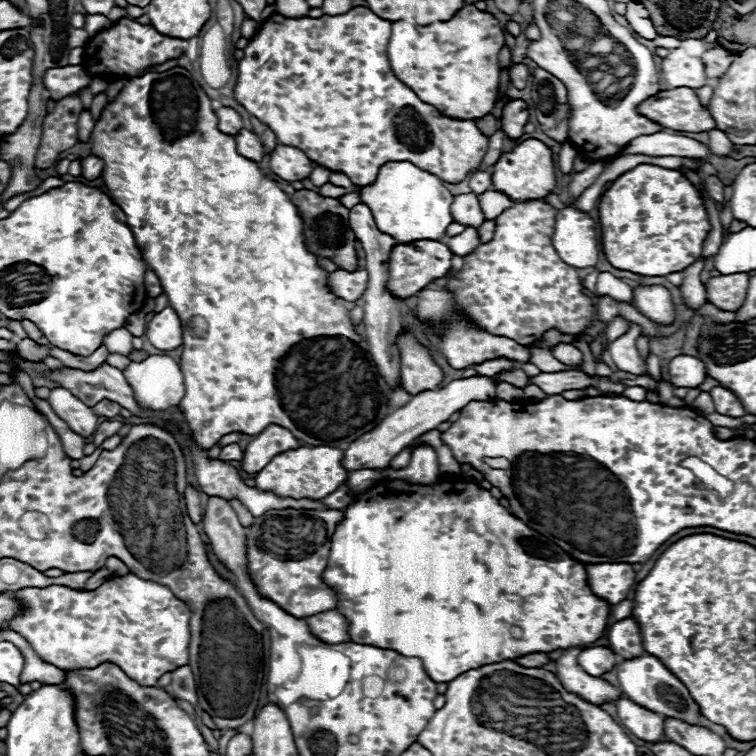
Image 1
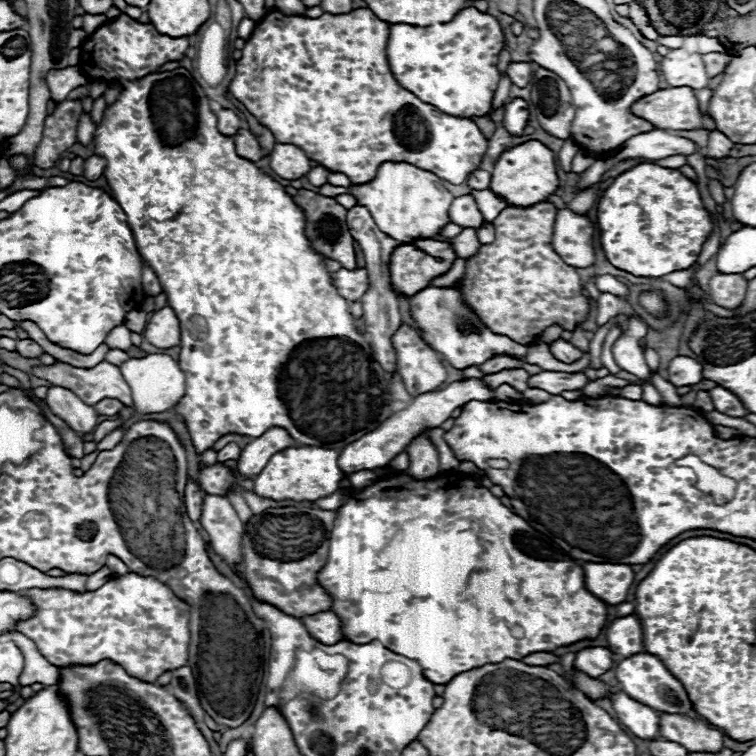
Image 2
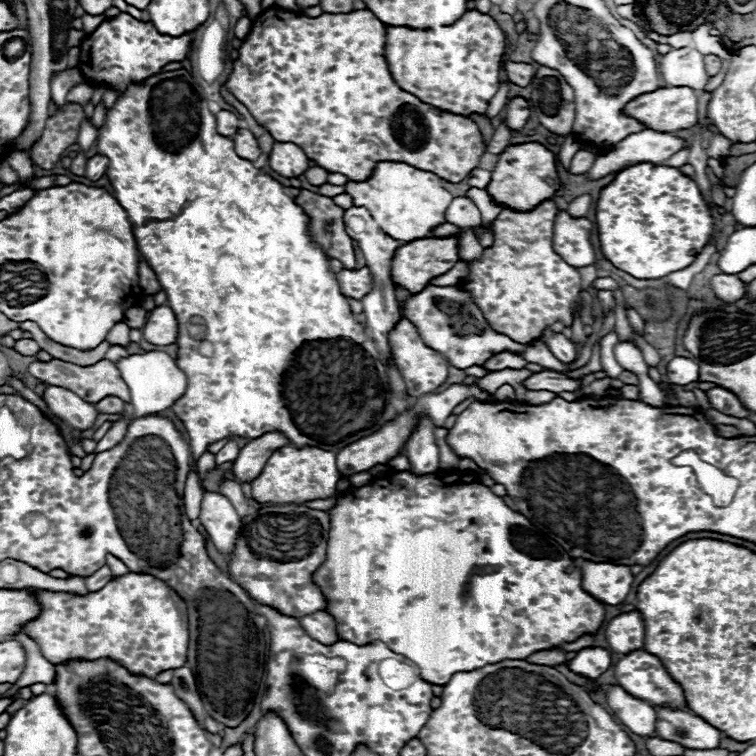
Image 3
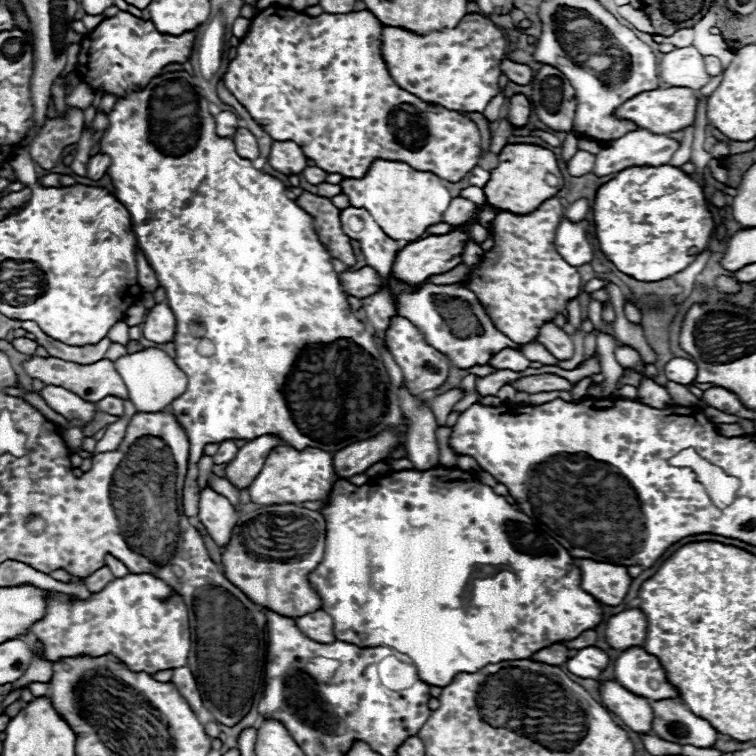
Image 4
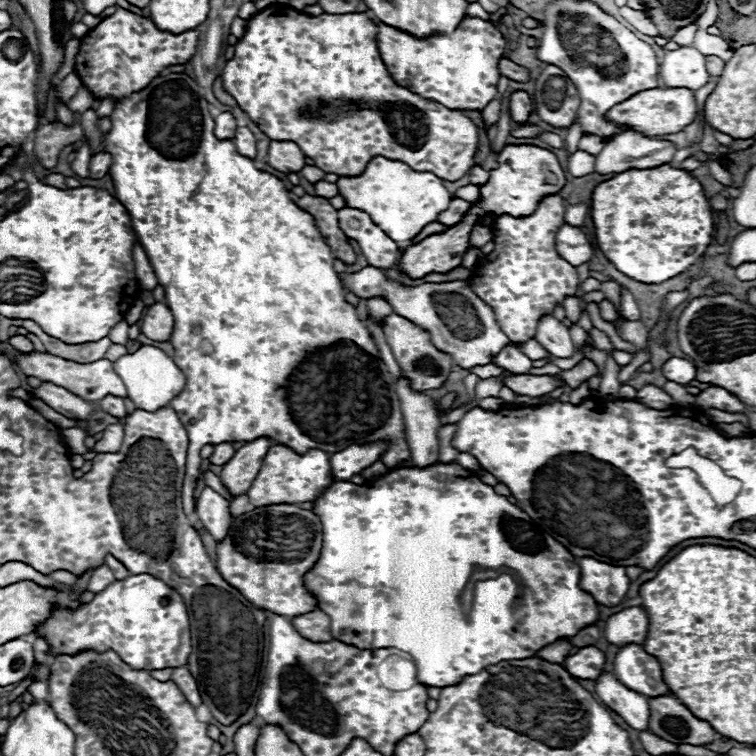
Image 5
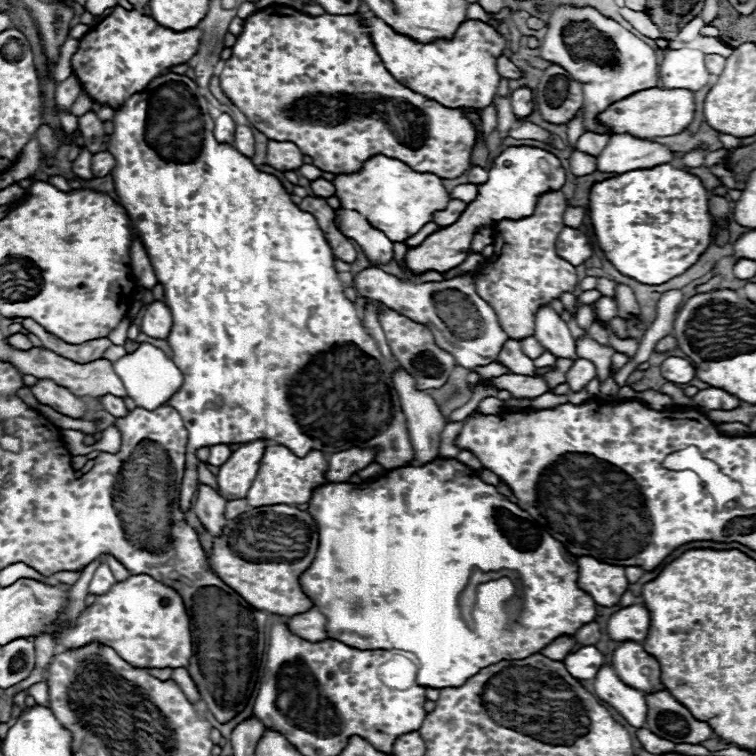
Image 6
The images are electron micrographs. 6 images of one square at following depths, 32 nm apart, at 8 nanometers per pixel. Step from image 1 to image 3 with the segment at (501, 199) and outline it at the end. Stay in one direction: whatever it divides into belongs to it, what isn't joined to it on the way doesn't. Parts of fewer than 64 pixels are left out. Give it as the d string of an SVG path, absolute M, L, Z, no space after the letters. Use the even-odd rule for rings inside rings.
M470 188L470 190L466 190L464 196L470 198L472 202L476 202L476 206L480 210L480 216L482 216L482 226L490 226L494 222L496 214L500 214L500 210L502 210L502 206L498 206L498 204L492 202L492 198L488 196L486 190Z

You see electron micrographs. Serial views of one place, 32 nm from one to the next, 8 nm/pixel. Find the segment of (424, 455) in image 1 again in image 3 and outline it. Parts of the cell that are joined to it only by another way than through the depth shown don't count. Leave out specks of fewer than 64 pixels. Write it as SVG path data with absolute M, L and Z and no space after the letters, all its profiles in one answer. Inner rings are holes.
M422 418L404 446L404 452L412 464L410 470L416 474L438 470L438 446L434 442L434 428L436 426L430 418Z

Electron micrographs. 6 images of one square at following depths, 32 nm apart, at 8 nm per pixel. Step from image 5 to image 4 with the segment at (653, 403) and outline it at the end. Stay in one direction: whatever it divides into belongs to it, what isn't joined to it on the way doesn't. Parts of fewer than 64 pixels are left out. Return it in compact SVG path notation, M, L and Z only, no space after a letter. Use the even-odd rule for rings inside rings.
M644 380L644 382L642 382L642 386L638 388L638 400L640 400L642 404L646 404L646 406L660 408L660 410L672 404L670 394L668 394L662 386L654 384L652 380Z

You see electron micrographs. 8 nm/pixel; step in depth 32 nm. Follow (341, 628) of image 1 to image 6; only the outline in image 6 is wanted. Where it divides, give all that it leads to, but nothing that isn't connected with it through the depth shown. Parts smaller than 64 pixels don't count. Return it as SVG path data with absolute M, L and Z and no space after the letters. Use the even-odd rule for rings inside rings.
M316 608L302 612L302 614L296 614L286 620L286 626L292 634L296 634L304 640L310 640L310 642L320 642L320 640L328 638L324 624L326 624L326 618Z

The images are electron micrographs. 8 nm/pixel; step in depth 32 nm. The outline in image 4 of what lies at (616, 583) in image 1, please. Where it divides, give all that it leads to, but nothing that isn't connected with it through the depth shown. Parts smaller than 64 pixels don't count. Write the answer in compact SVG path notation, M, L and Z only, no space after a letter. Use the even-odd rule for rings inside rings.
M590 558L580 560L582 572L582 590L592 594L600 604L618 606L628 594L632 578L626 572L626 566L614 566L606 562L596 562Z

